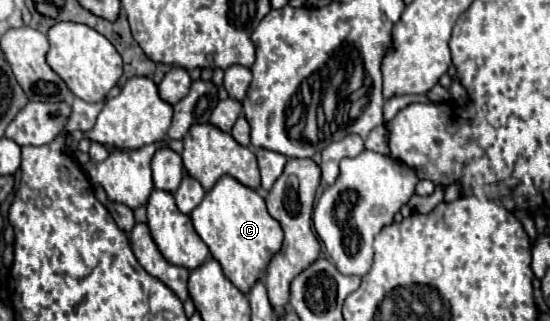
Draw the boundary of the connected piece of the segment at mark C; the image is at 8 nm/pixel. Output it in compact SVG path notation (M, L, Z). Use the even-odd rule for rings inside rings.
M223 176L205 194L203 202L191 212L191 222L199 238L207 244L211 256L221 264L225 276L243 294L249 294L249 290L265 278L271 258L281 250L283 230L279 222L273 222L269 216L263 196L231 176Z

